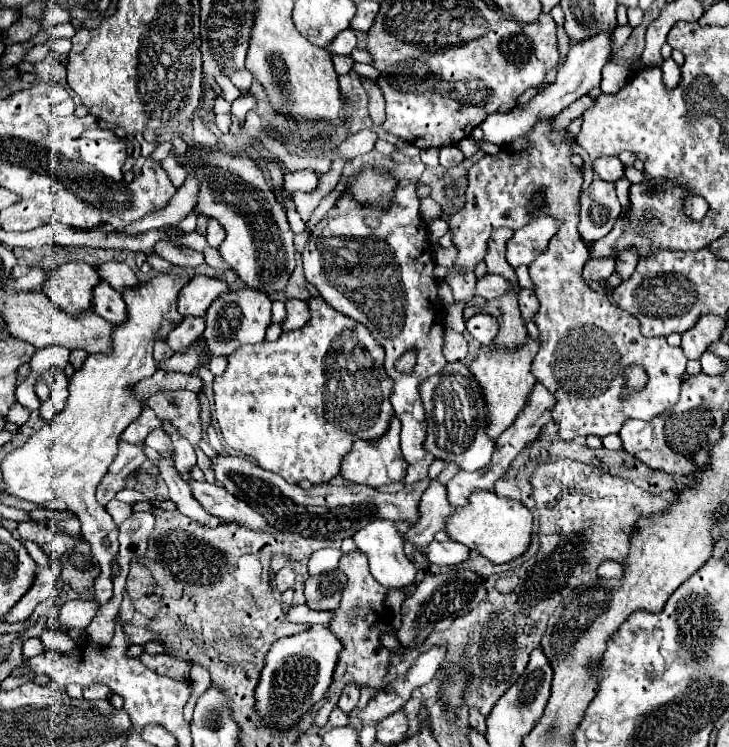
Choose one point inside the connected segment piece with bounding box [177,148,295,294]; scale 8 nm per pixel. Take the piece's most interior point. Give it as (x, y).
(259, 248)

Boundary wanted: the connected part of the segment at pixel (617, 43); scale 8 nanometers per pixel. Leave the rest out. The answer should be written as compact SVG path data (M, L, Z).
M629 24L620 27L620 29L618 26L614 30L611 38L611 47L614 53L617 53L623 47L632 31L633 28Z

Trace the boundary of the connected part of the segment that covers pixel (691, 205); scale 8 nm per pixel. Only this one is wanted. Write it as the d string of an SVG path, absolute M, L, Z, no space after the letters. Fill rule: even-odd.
M688 196L685 200L685 215L697 221L704 218L706 207L709 207L706 200L700 196Z

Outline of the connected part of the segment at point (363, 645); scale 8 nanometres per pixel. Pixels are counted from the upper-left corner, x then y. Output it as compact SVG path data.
M353 550L353 552L345 554L339 560L339 570L345 572L345 576L347 576L347 588L343 590L339 608L331 612L333 616L331 616L327 626L335 636L339 636L339 642L343 644L343 652L339 652L339 660L337 660L337 666L335 666L335 676L331 680L325 704L315 718L315 724L319 728L327 724L329 714L335 708L335 704L337 704L337 700L339 700L339 696L341 696L341 692L347 684L381 688L381 682L387 674L389 658L391 658L391 652L381 644L381 630L375 628L375 624L387 620L385 600L387 600L391 590L383 588L371 576L371 572L367 568L367 556L363 556L363 552L359 552L359 550Z

